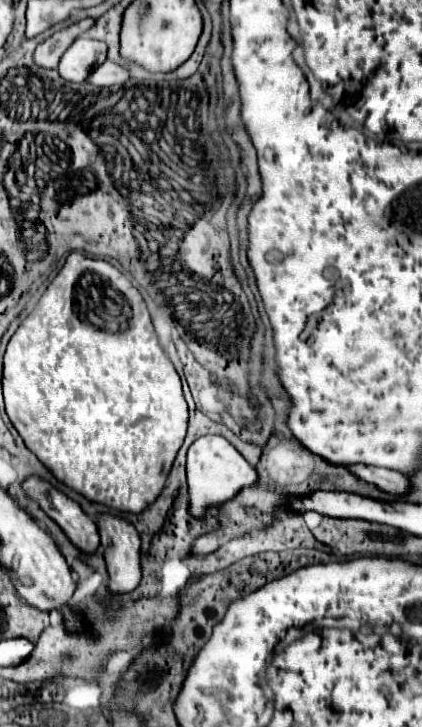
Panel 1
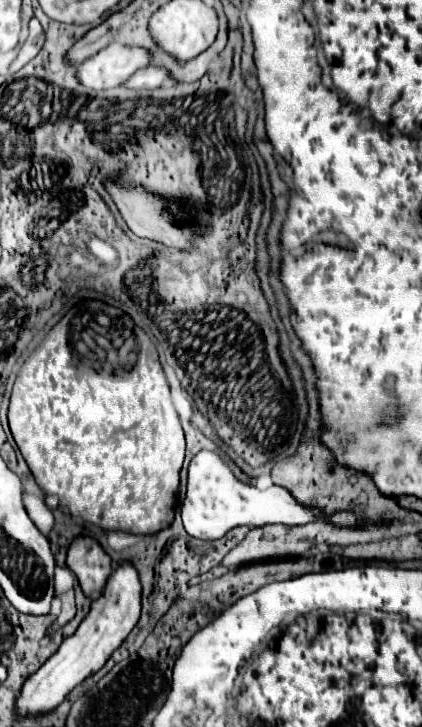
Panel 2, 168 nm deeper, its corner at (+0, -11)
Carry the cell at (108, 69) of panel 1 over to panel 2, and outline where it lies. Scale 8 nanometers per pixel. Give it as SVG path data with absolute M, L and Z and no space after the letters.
M151 66L151 68L143 68L143 72L137 72L125 86L127 88L147 88L147 90L155 90L159 88L165 80L169 80L171 74L169 70L161 68L161 66Z

